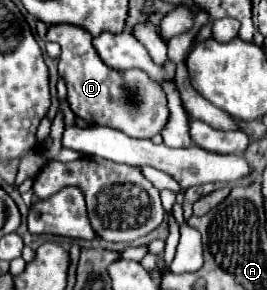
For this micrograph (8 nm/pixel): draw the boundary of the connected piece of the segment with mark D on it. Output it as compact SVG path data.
M58 24L50 26L46 34L48 42L58 42L62 48L58 74L66 80L68 86L68 104L76 116L90 124L118 128L132 138L152 140L152 136L160 134L170 118L166 92L162 86L152 80L144 70L112 70L108 68L98 52L92 46L92 36L84 28Z

